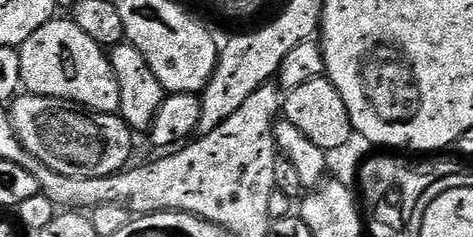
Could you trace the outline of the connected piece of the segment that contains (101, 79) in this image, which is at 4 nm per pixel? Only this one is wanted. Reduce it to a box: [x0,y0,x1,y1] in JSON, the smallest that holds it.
[18,20,120,113]

